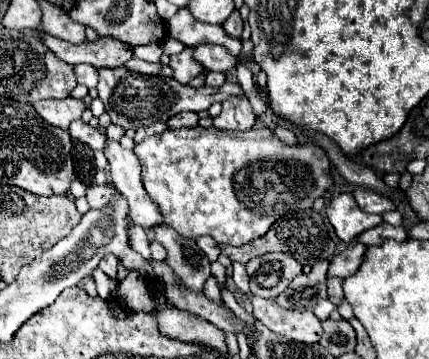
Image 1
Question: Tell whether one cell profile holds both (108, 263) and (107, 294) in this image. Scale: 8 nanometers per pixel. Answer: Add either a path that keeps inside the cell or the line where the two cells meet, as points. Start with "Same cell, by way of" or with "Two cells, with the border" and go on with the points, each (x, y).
Two cells, with the border (98, 267), (100, 267), (100, 270), (102, 270), (104, 274), (107, 274), (112, 280), (115, 280), (118, 283)

